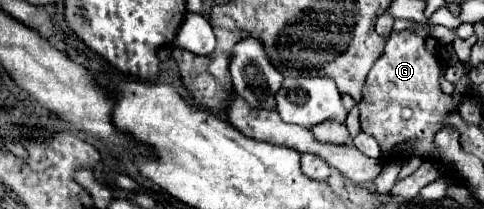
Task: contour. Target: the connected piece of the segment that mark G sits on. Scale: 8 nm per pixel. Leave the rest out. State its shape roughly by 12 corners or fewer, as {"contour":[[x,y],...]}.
{"contour":[[426,28],[392,32],[366,76],[360,126],[384,156],[456,110]]}

